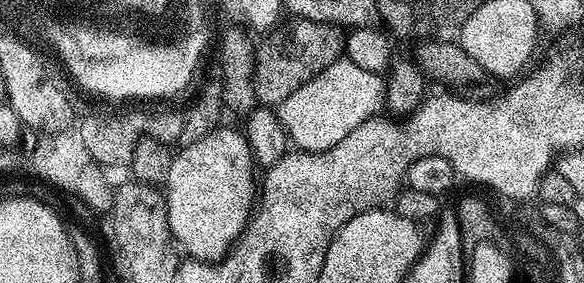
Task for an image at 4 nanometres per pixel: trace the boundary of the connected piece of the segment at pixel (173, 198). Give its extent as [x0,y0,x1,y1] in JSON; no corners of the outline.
[165,125,257,261]

